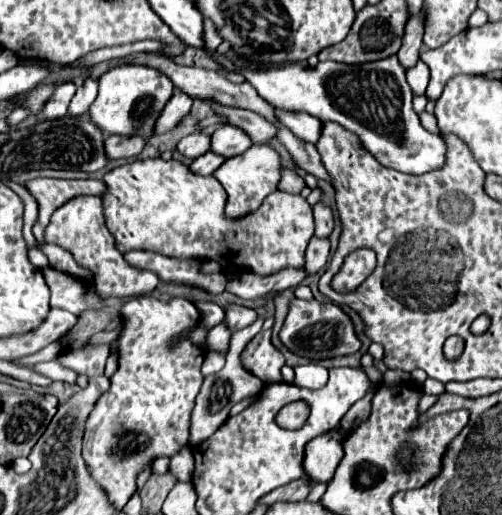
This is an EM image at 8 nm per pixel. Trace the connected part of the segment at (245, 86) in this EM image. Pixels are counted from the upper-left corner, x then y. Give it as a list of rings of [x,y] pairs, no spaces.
[[[133,53],[133,55],[127,55],[127,57],[121,57],[121,59],[111,59],[111,61],[103,61],[103,63],[97,63],[97,65],[91,65],[91,67],[85,67],[85,77],[101,77],[103,73],[107,73],[109,69],[113,67],[119,67],[123,63],[137,63],[137,65],[147,65],[147,67],[153,67],[161,73],[165,73],[177,89],[181,89],[183,93],[187,93],[189,97],[193,99],[215,99],[217,103],[223,103],[223,105],[237,105],[237,107],[243,107],[243,109],[251,109],[263,117],[267,117],[267,121],[275,121],[275,107],[267,101],[263,101],[263,97],[259,97],[259,93],[255,93],[255,87],[249,85],[249,81],[243,81],[239,85],[235,83],[229,83],[221,73],[217,71],[209,71],[209,69],[197,69],[197,67],[185,67],[185,65],[177,65],[173,63],[169,57],[165,57],[163,53]]]

